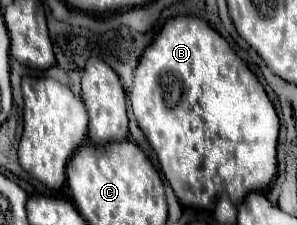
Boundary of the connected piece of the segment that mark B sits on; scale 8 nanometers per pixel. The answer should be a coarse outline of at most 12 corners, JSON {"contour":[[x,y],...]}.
{"contour":[[201,18],[169,20],[131,110],[185,206],[277,174],[275,106]]}

